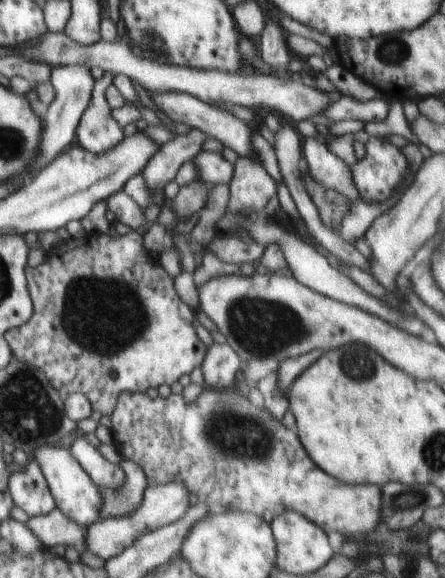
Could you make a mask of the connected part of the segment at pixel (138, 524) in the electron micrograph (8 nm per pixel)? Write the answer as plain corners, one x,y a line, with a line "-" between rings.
185,481
167,482
166,484
149,485
142,493
141,504
133,510
129,516
119,516
119,518
102,518
86,528
83,538
83,548
90,551
96,557
103,560
118,556
143,534
149,534
157,528
172,524
181,518
192,503
187,488
183,486

